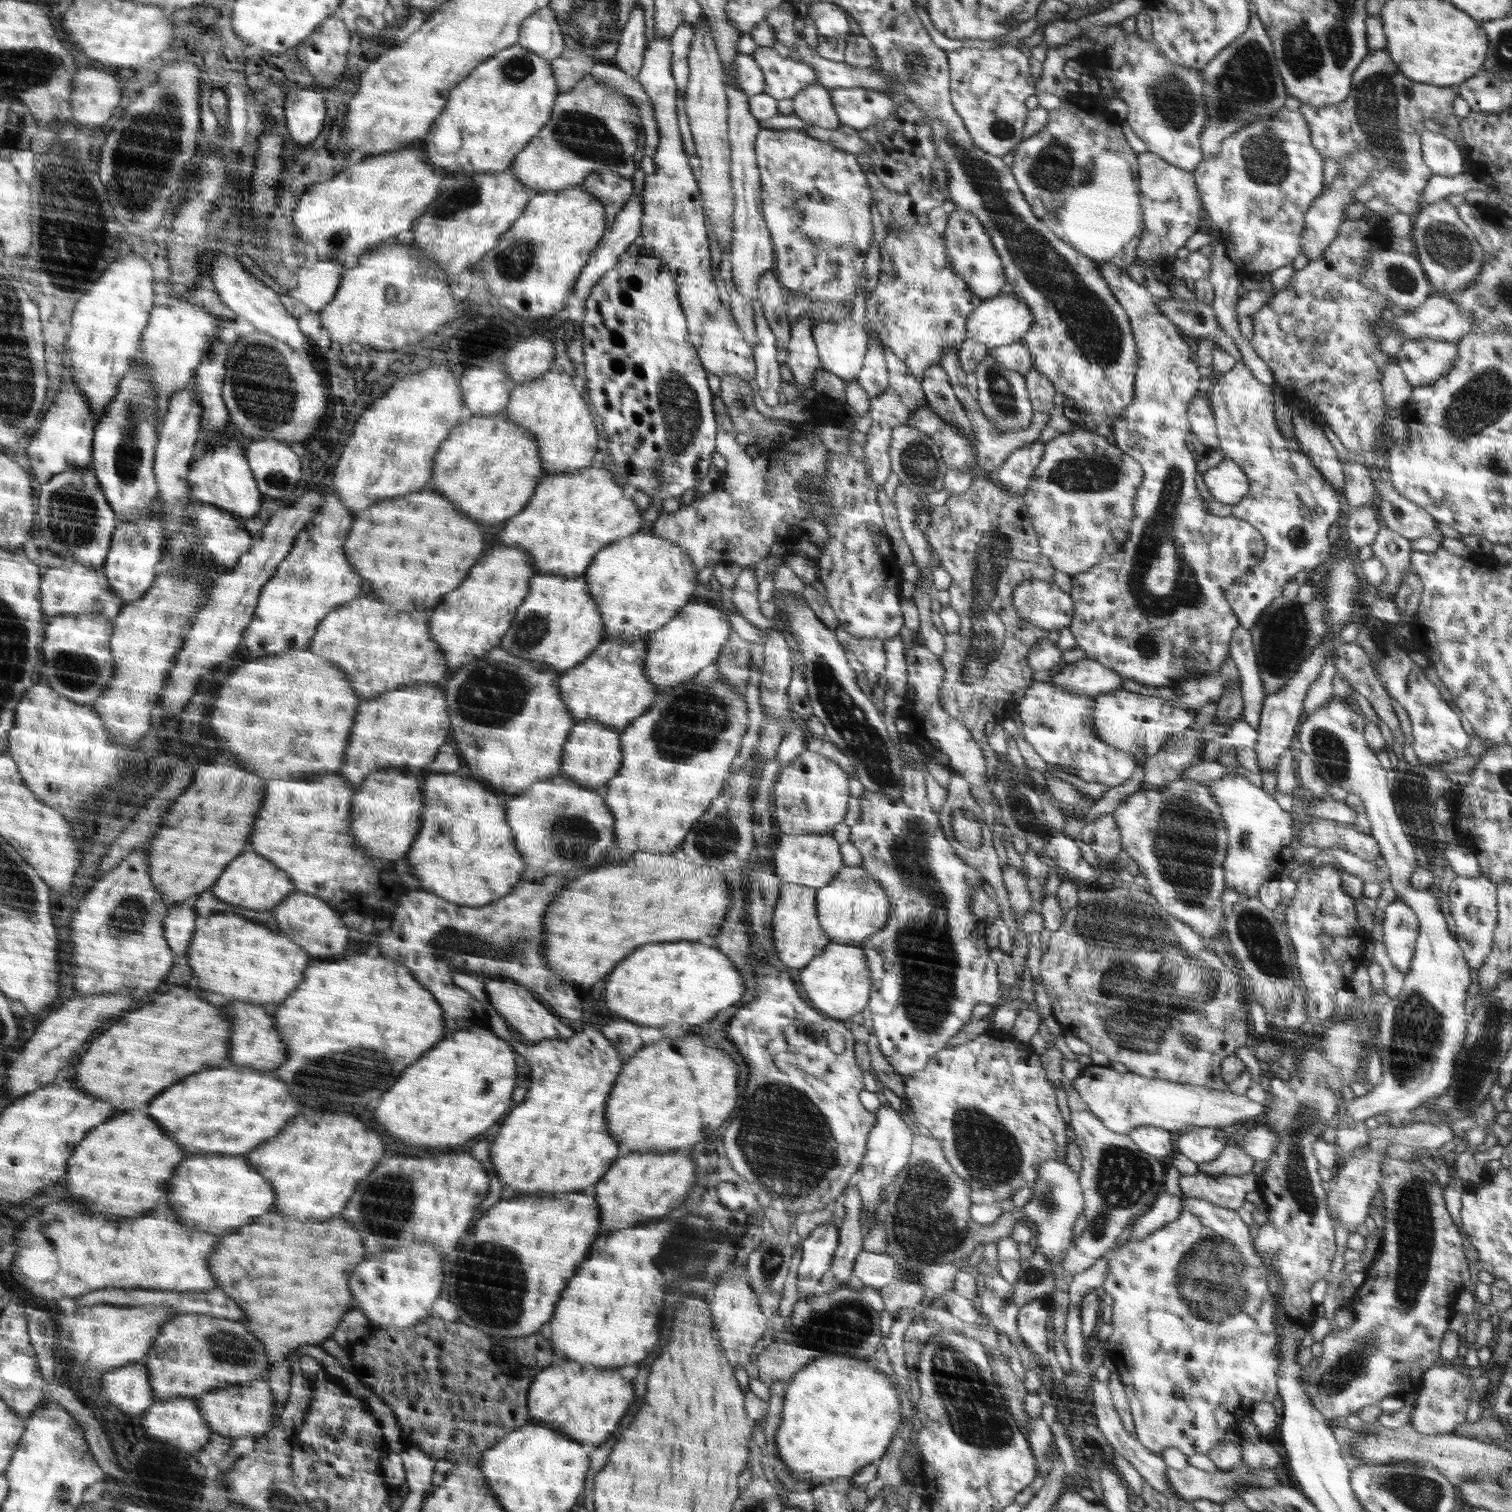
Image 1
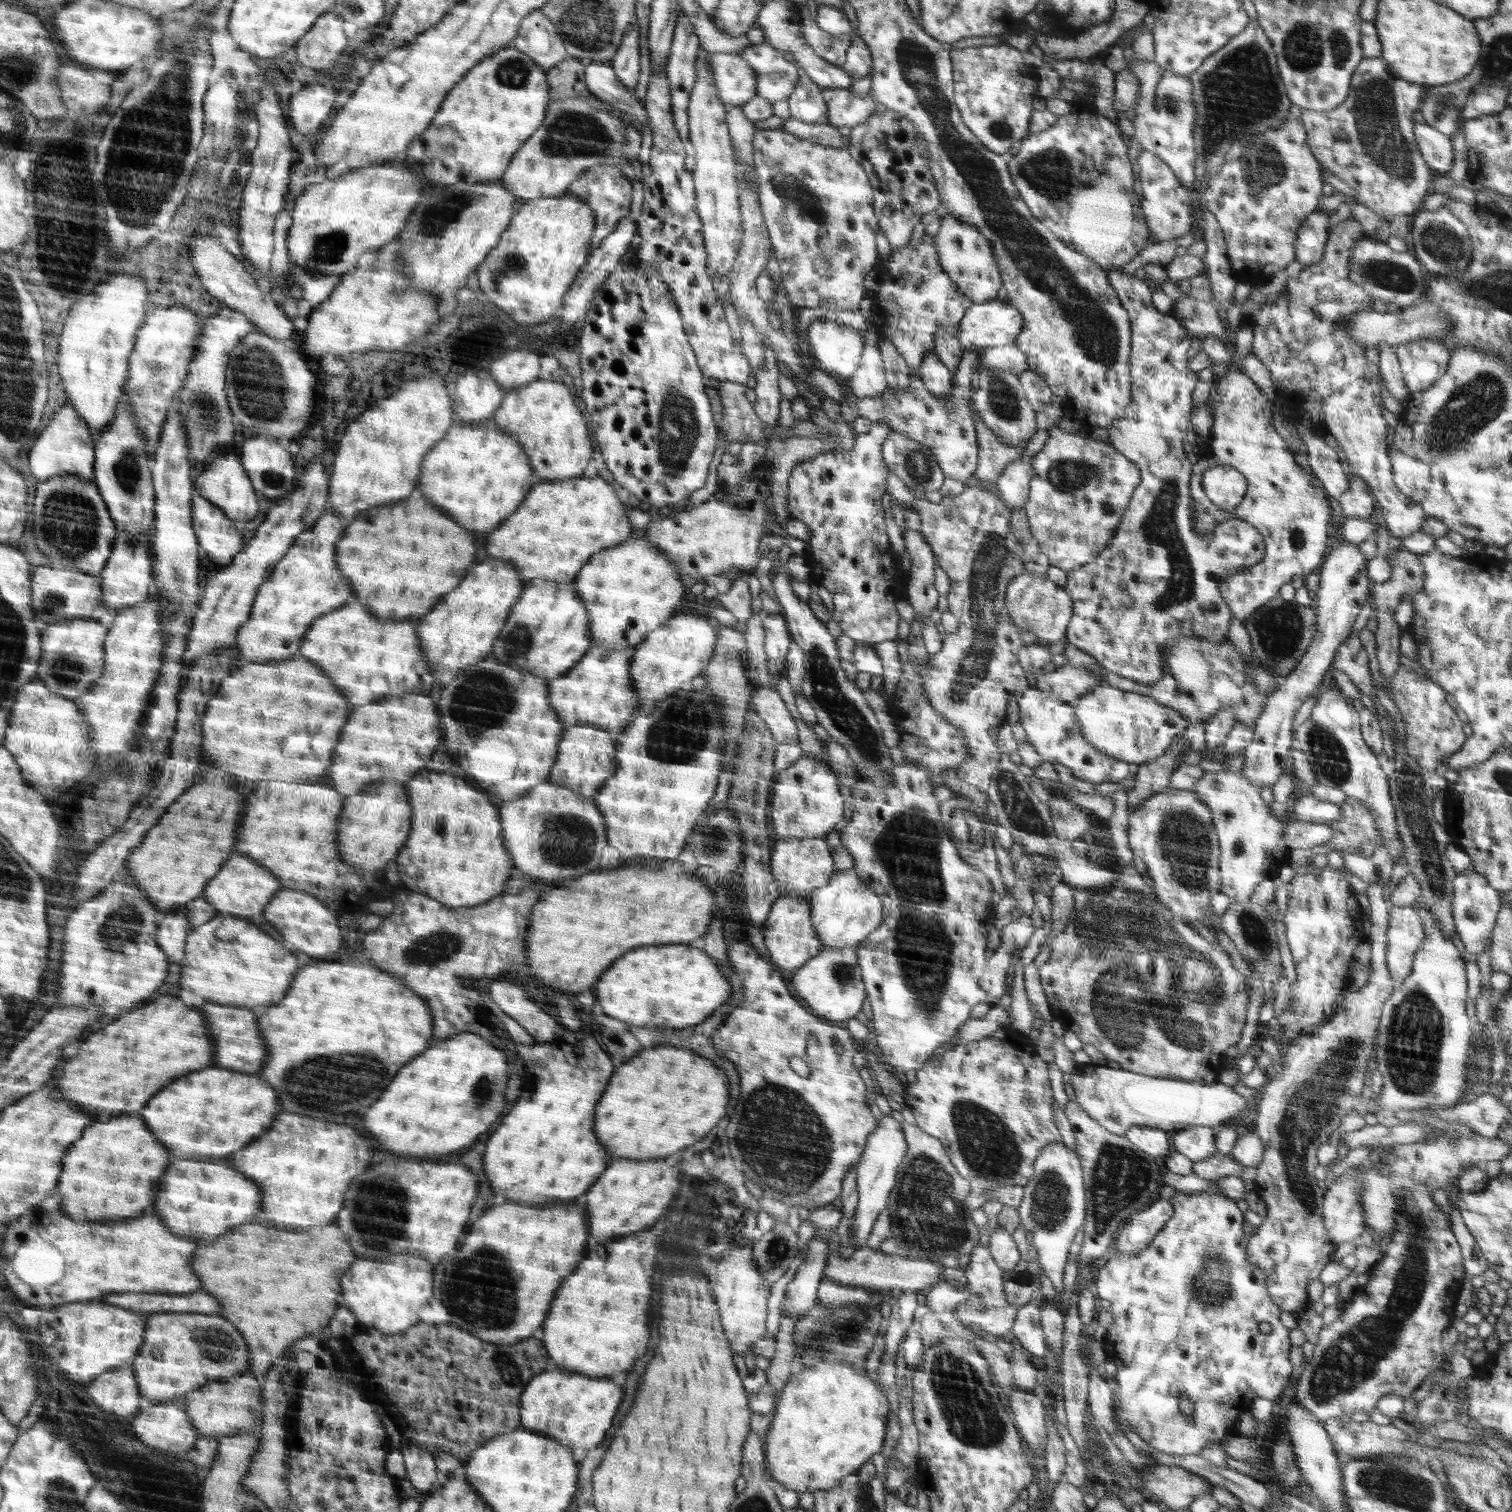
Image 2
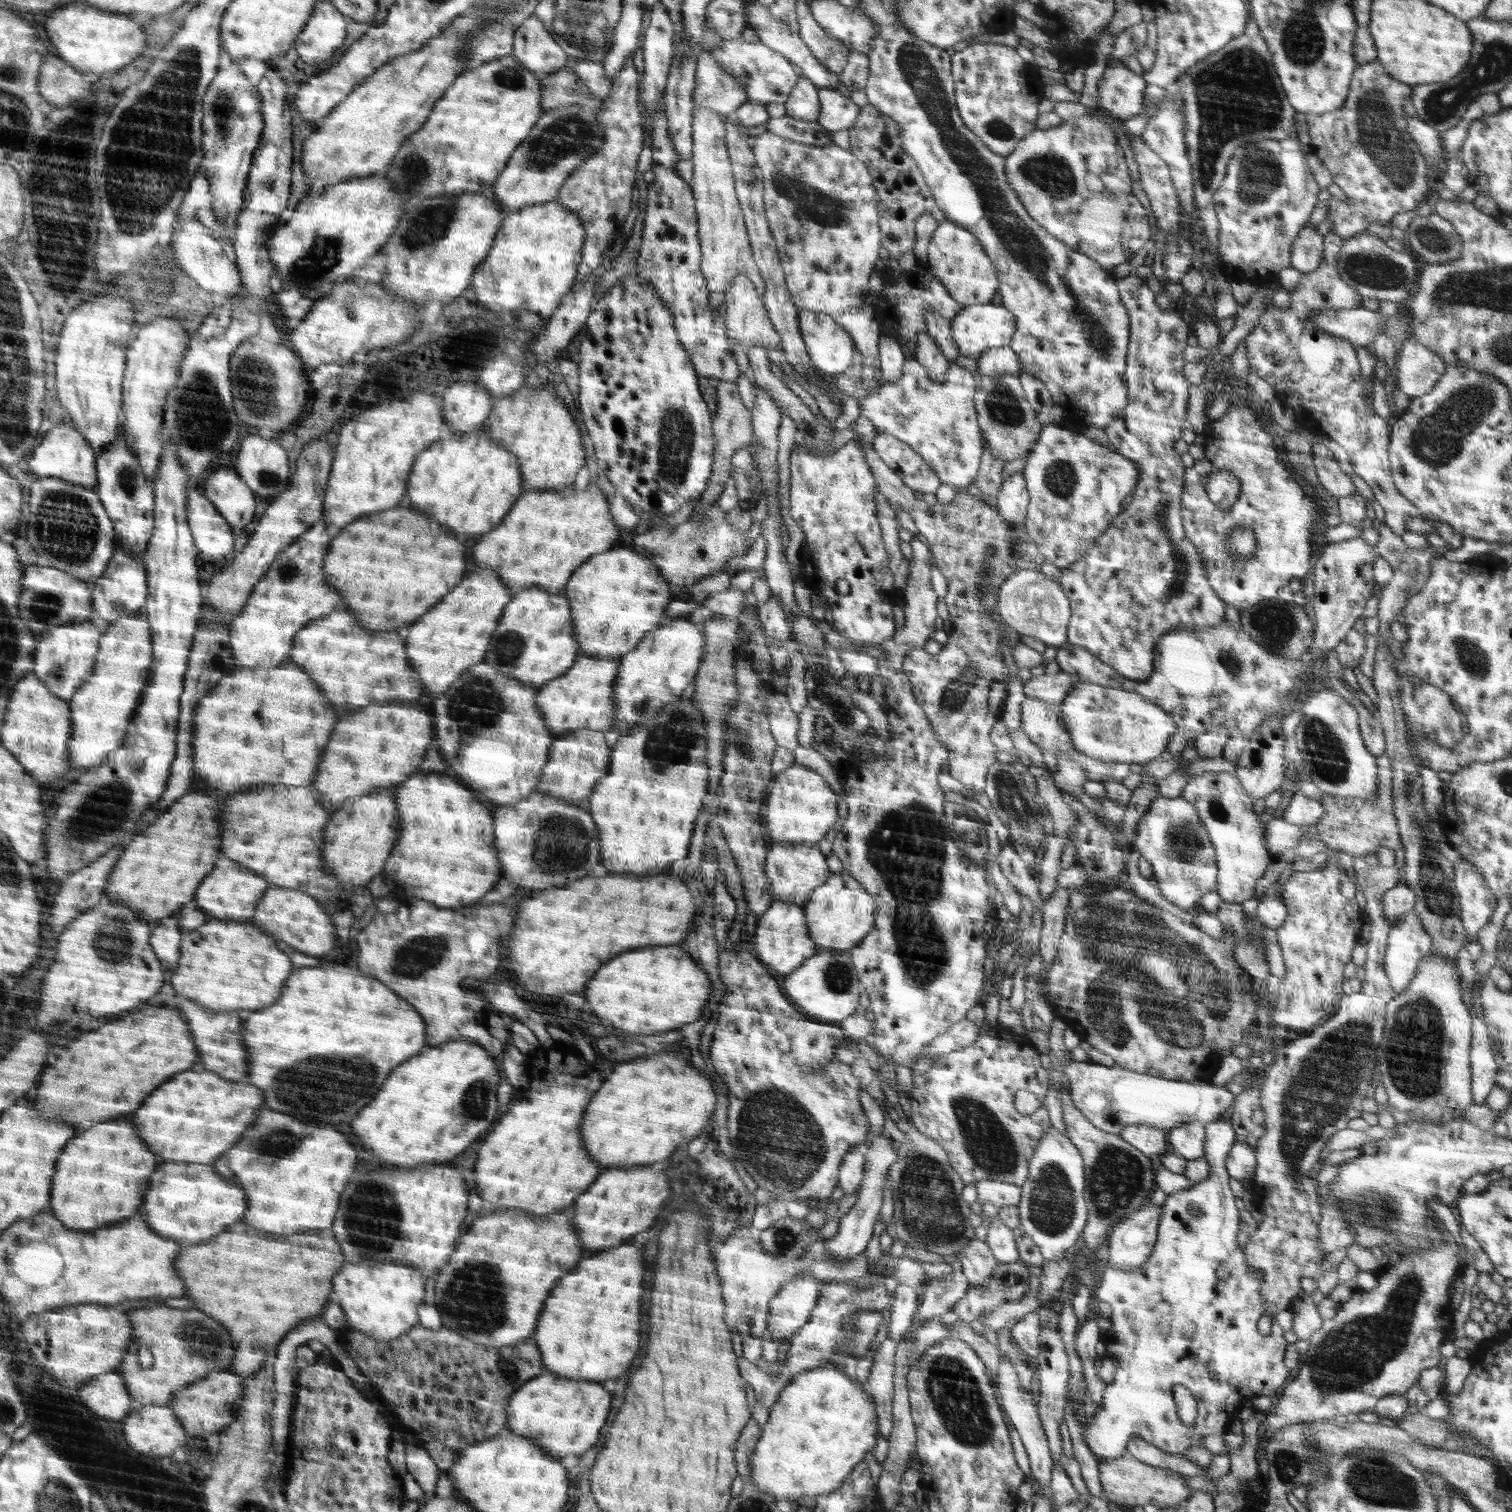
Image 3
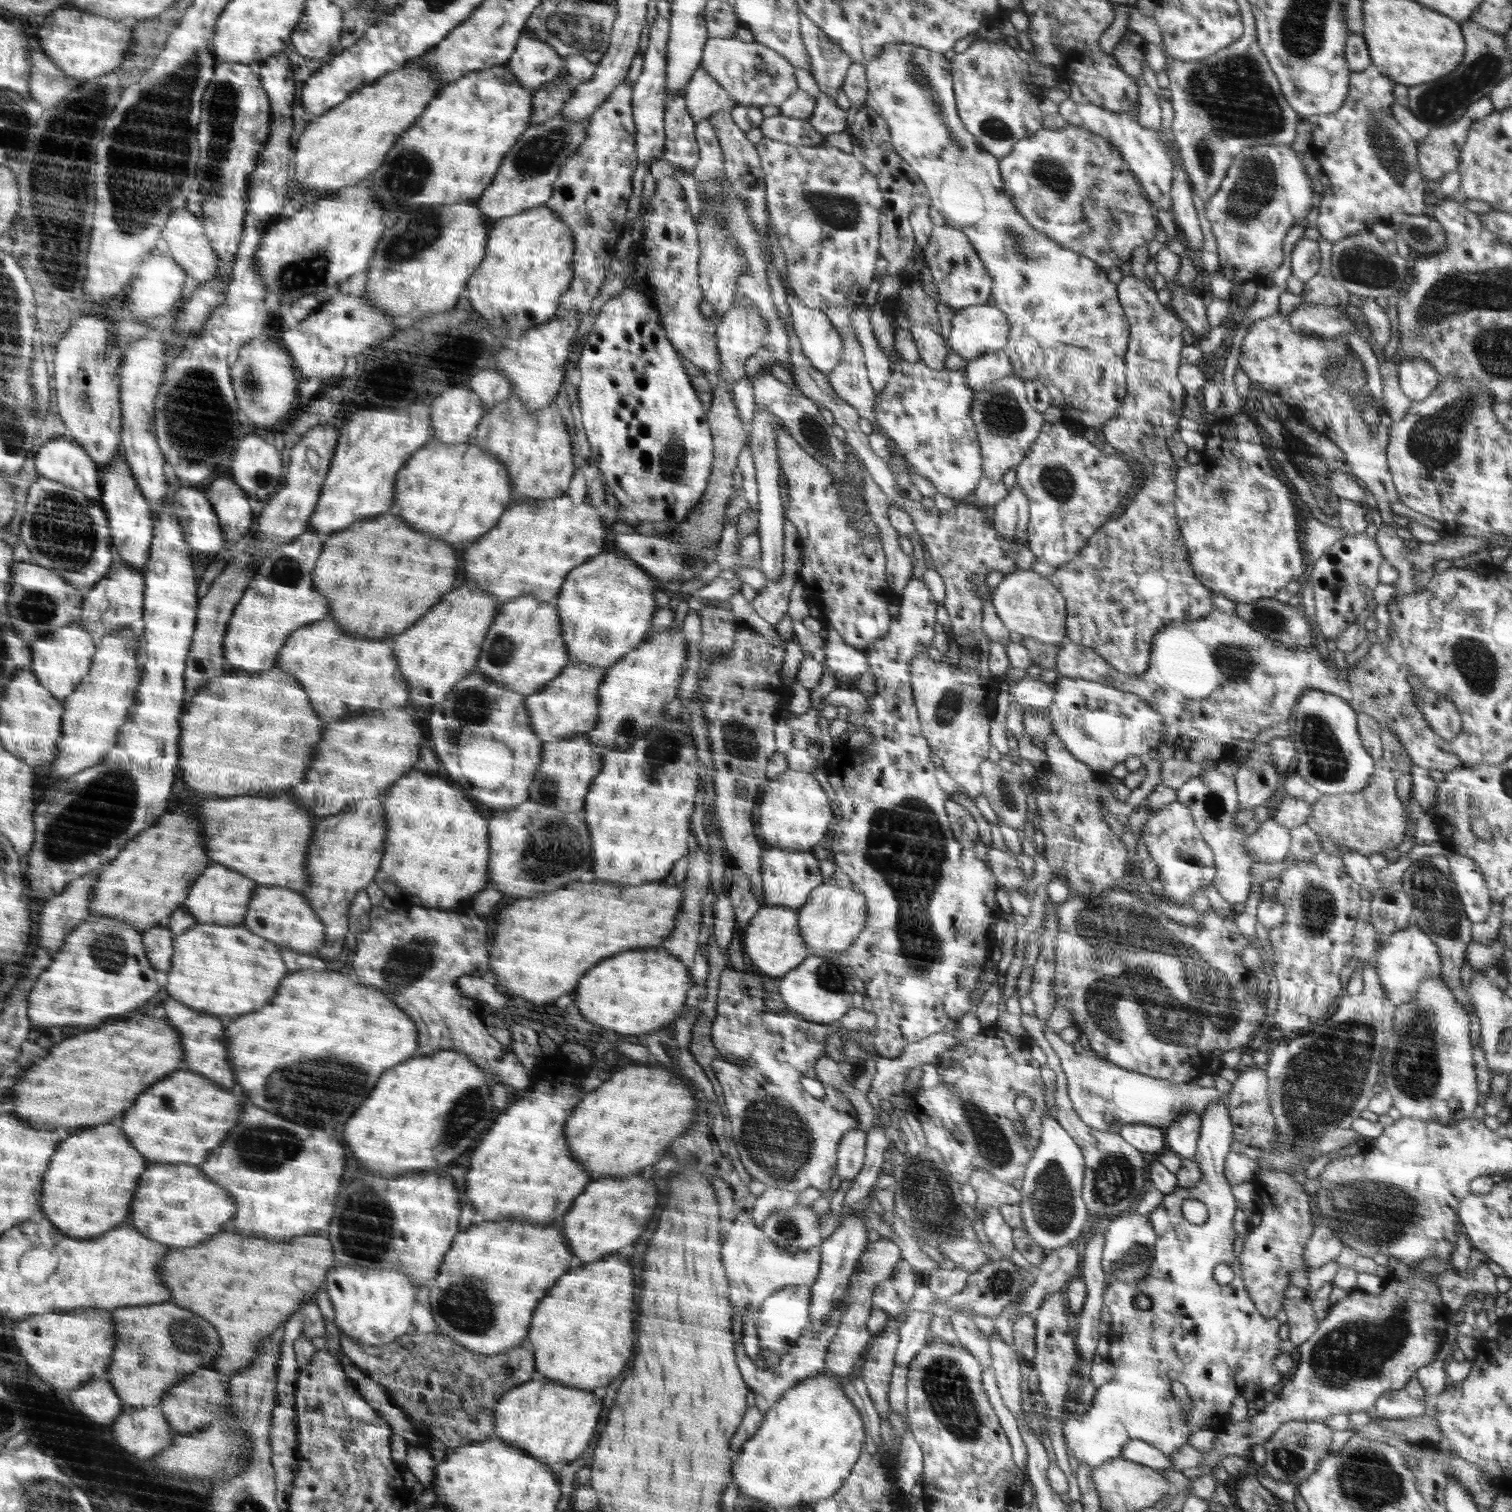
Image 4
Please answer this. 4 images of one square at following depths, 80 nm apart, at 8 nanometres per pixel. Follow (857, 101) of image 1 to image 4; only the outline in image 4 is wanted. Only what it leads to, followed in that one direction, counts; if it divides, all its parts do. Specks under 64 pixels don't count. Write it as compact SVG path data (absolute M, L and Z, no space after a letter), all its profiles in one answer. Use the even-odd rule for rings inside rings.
M820 92L816 100L816 108L807 118L809 126L825 136L834 132L843 132L845 128L847 112L838 107L835 99L831 95Z

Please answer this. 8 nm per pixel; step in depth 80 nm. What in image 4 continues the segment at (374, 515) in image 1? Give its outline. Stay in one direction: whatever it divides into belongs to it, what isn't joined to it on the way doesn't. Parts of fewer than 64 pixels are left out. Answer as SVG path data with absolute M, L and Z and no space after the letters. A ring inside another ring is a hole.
M389 512L355 522L350 528L336 531L327 537L323 552L319 554L319 560L313 570L314 587L320 594L327 595L327 598L332 600L330 616L340 618L343 630L346 630L347 634L355 635L355 638L372 640L402 634L421 617L426 616L430 608L438 604L446 592L450 593L458 574L454 546L448 546L440 540L438 542L430 540L414 532L412 528L415 527L406 523L406 519Z

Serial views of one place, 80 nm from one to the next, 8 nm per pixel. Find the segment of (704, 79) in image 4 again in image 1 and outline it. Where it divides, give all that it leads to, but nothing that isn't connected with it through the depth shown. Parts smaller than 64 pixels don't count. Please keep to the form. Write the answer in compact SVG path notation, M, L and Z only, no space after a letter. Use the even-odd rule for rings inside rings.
M740 54L733 58L735 75L733 80L746 96L754 97L766 88L766 76L750 54Z

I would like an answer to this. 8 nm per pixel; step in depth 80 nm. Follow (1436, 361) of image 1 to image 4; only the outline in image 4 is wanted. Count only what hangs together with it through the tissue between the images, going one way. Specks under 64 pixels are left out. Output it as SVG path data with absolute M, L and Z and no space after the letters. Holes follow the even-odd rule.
M1424 357L1406 359L1397 364L1400 388L1412 401L1424 400L1439 382L1439 374Z

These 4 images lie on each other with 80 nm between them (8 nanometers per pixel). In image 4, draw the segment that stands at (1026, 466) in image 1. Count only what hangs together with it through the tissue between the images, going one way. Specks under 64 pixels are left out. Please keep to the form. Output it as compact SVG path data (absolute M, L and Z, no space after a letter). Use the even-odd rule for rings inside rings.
M1015 484L1004 501L994 507L993 526L1005 542L1028 543L1029 504L1020 486Z

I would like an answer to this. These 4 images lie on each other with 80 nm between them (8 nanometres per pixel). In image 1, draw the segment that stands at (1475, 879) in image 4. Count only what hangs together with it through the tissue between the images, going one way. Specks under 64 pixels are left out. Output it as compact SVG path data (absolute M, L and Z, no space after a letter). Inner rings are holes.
M1458 874L1449 886L1450 916L1456 926L1458 944L1470 970L1479 970L1493 945L1497 925L1497 886L1484 875L1465 877Z

